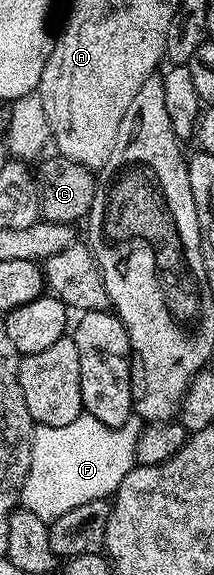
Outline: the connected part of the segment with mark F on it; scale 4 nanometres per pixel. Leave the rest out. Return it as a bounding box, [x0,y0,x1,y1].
[21,412,143,523]

